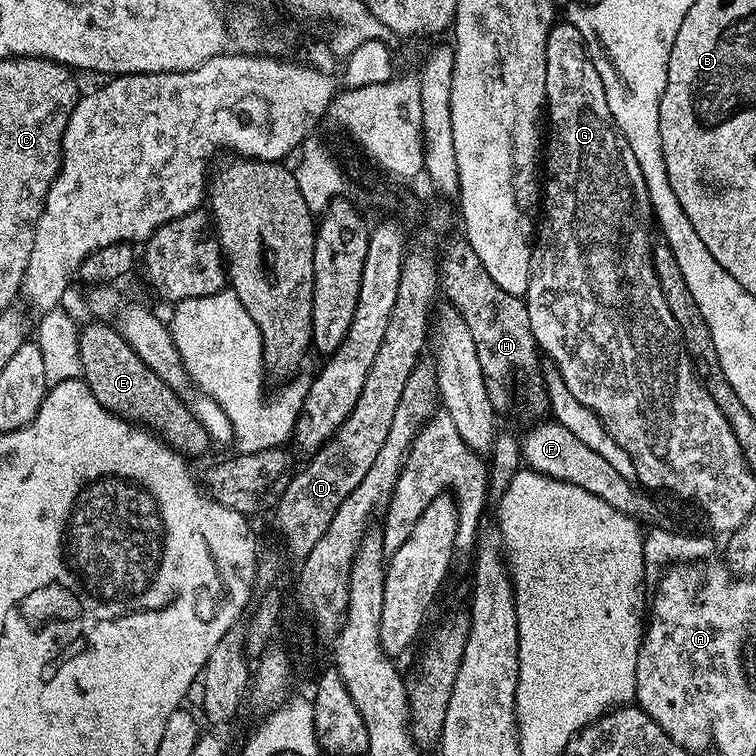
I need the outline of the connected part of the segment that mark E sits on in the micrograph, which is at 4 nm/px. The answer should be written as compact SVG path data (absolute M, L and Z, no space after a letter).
M97 318L91 322L93 324L86 326L84 324L79 329L77 338L78 354L81 355L82 362L81 377L84 383L87 384L90 394L94 394L94 398L98 398L98 402L106 411L113 412L116 416L123 416L124 419L133 421L155 432L164 443L169 444L181 456L193 458L192 456L202 455L208 446L210 447L209 436L202 423L198 422L198 418L184 404L182 398L134 352L116 326Z

